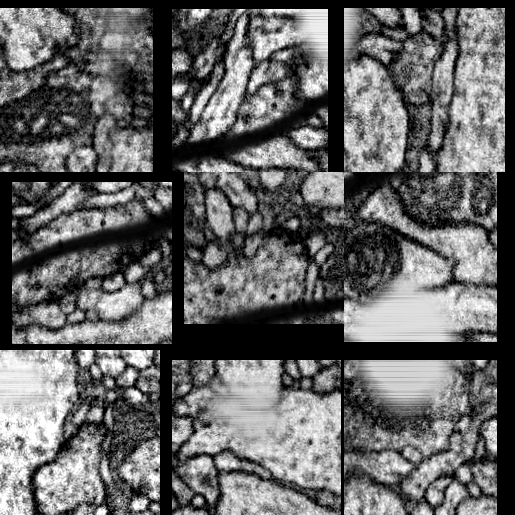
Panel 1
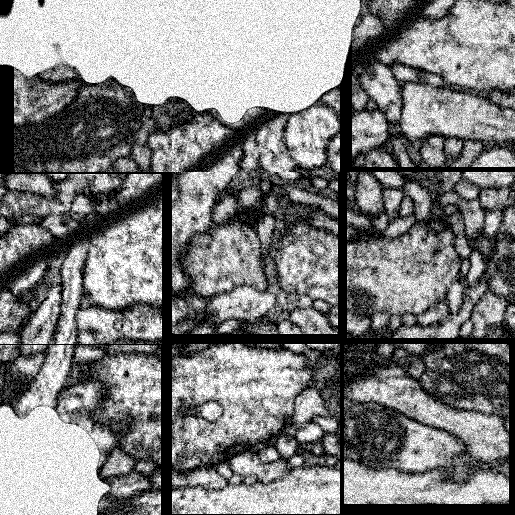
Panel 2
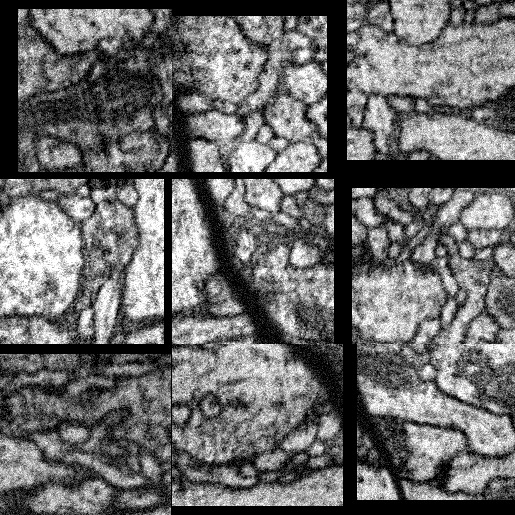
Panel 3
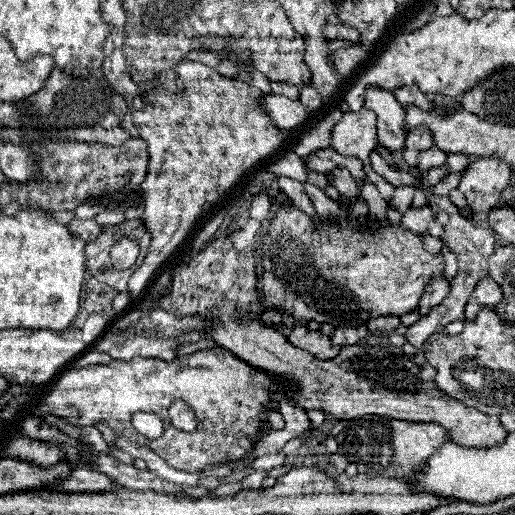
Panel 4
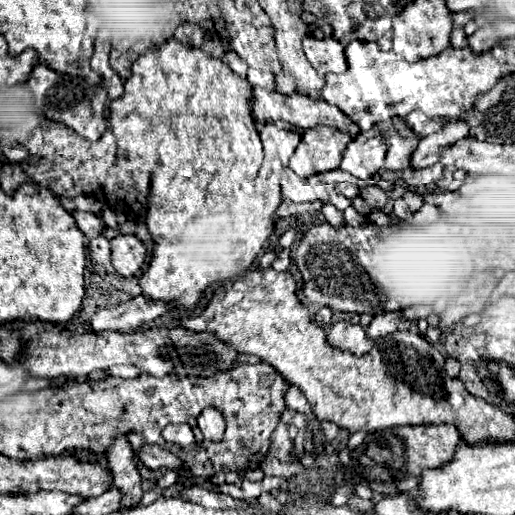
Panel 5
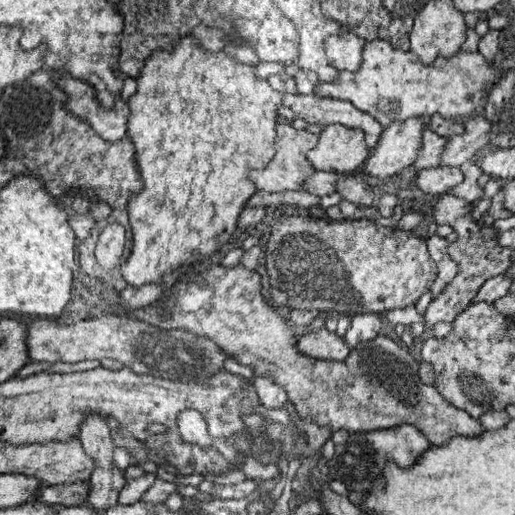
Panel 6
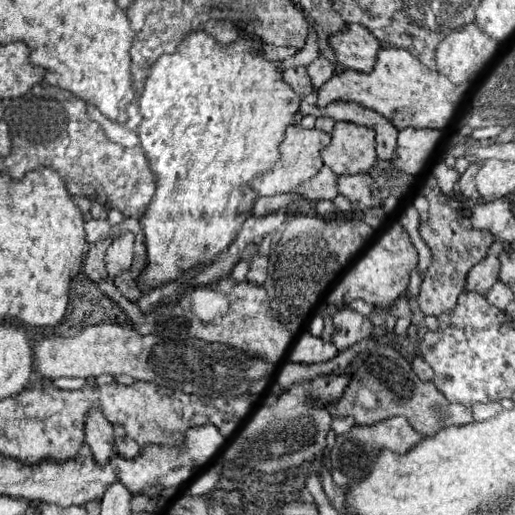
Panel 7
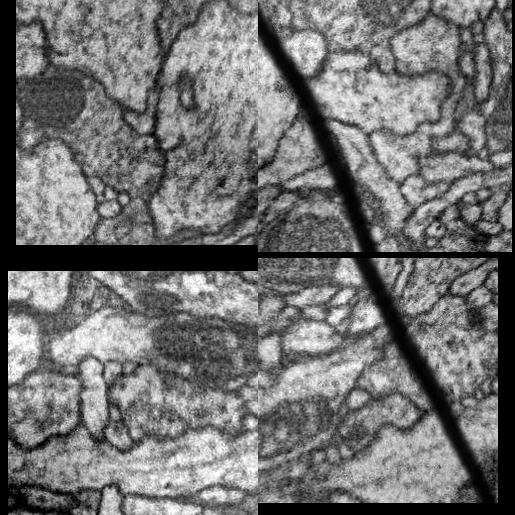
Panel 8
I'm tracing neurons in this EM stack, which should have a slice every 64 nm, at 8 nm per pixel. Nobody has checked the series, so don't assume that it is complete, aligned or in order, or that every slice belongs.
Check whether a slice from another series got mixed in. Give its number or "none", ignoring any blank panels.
none

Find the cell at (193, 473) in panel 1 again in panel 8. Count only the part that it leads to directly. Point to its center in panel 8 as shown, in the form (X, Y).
(442, 167)

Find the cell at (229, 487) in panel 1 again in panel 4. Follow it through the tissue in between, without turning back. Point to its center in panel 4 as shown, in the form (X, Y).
(461, 132)

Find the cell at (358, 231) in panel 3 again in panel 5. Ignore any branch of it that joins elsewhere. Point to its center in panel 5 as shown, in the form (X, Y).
(376, 197)

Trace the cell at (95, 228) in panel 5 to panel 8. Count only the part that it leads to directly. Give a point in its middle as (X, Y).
(110, 209)

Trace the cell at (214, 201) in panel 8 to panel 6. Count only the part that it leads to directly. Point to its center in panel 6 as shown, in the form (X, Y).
(202, 120)

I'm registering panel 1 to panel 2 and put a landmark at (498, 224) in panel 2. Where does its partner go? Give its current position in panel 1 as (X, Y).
(342, 238)

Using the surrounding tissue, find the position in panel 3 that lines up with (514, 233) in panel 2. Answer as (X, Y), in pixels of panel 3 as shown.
(503, 268)

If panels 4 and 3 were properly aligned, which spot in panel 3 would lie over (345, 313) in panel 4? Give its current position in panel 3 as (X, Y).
(321, 330)

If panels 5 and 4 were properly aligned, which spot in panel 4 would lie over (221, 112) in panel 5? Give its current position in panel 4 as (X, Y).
(249, 119)

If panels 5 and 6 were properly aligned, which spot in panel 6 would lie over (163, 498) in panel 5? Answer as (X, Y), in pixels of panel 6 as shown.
(144, 496)

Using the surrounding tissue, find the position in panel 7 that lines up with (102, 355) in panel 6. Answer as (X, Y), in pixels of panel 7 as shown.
(107, 369)

